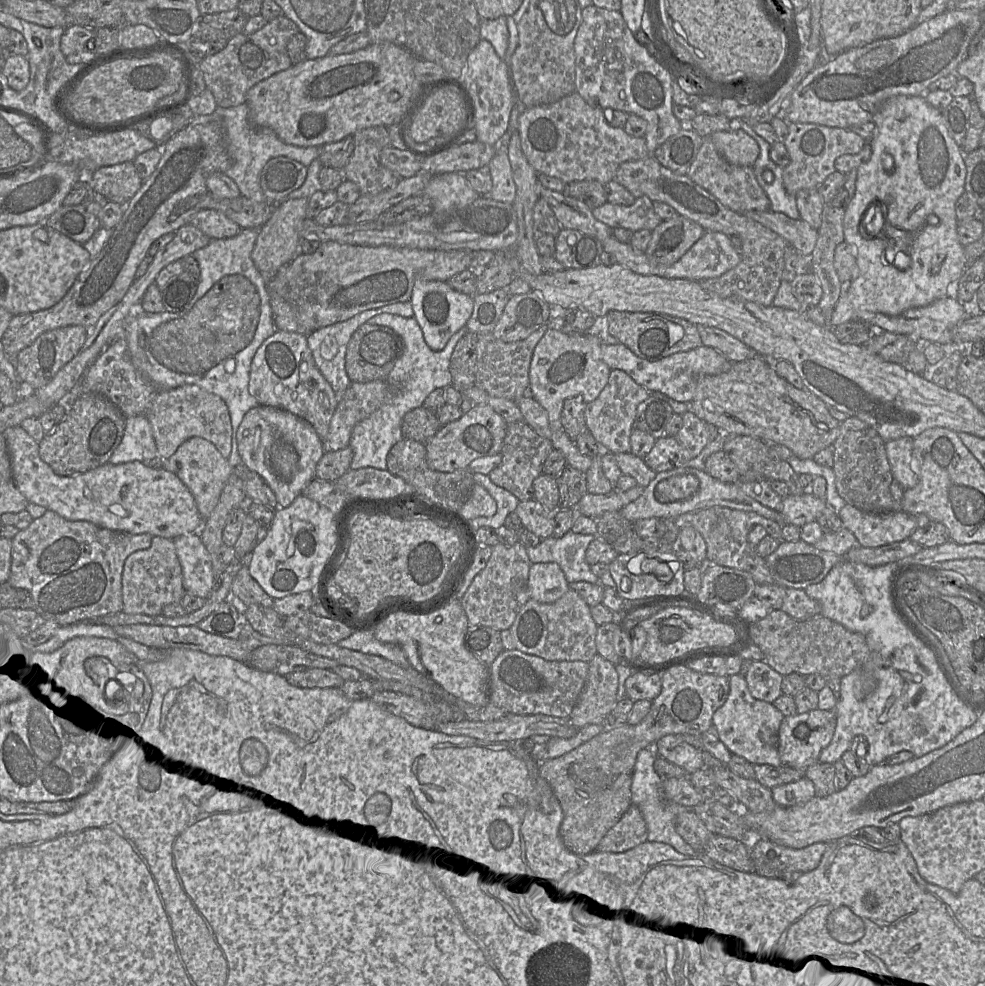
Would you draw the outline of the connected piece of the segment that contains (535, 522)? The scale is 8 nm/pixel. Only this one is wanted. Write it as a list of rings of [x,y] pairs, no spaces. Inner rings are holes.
[[[535,499],[520,501],[515,512],[523,526],[540,537],[549,538],[554,531],[554,512],[549,512]]]

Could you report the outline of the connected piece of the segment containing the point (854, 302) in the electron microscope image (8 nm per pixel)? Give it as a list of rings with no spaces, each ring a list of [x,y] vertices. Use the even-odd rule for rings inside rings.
[[[898,95],[887,99],[876,112],[873,118],[876,125],[876,136],[871,142],[868,142],[872,148],[872,154],[868,162],[861,164],[857,170],[856,191],[854,197],[851,199],[849,205],[845,209],[843,220],[844,241],[852,244],[857,250],[857,264],[859,267],[859,275],[851,283],[842,283],[842,294],[836,304],[832,314],[832,327],[835,328],[845,322],[857,321],[869,324],[876,314],[884,314],[887,316],[898,316],[910,308],[923,307],[931,304],[937,299],[947,296],[948,285],[952,282],[958,281],[968,267],[967,258],[965,254],[965,246],[963,246],[958,239],[957,225],[958,220],[956,216],[955,204],[958,198],[965,192],[965,179],[966,179],[966,165],[965,154],[962,152],[961,147],[949,135],[948,129],[944,123],[942,112],[931,106],[925,99],[924,95],[920,96],[907,96]],[[885,155],[890,155],[893,158],[893,169],[885,168]],[[868,212],[869,217],[871,214],[879,213],[879,221],[874,219],[868,224],[869,230],[866,231],[866,224],[862,225],[862,220]],[[930,215],[936,215],[939,222],[936,225],[928,224],[927,218]],[[883,221],[888,222],[888,233],[883,235]],[[902,252],[908,254],[910,257],[910,265],[906,269],[899,269],[894,265],[895,260],[899,263],[904,261]]]

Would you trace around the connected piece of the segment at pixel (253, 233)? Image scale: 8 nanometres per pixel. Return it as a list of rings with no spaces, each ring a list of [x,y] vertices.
[[[242,229],[238,235],[232,238],[211,239],[210,243],[207,246],[195,251],[192,254],[193,257],[198,261],[200,267],[200,275],[198,277],[197,291],[190,303],[178,312],[170,312],[164,310],[160,313],[148,313],[137,310],[137,312],[129,319],[121,333],[121,336],[124,337],[127,342],[128,352],[132,363],[156,388],[165,390],[177,388],[179,386],[187,384],[194,384],[221,397],[224,400],[228,407],[232,424],[231,454],[227,458],[229,464],[232,467],[236,467],[242,463],[242,459],[238,453],[237,448],[236,432],[238,430],[238,427],[247,411],[259,405],[257,400],[249,393],[248,389],[252,359],[261,344],[277,331],[272,319],[272,309],[269,302],[269,293],[266,284],[266,278],[257,270],[251,258],[251,253],[257,240],[258,231],[259,229]]]

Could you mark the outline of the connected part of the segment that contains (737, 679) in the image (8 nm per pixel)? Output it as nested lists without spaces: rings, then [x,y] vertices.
[[[736,674],[729,677],[730,690],[726,702],[712,717],[712,725],[718,730],[719,740],[733,754],[752,765],[783,765],[778,752],[779,728],[784,715],[772,704],[752,697],[745,677]]]

